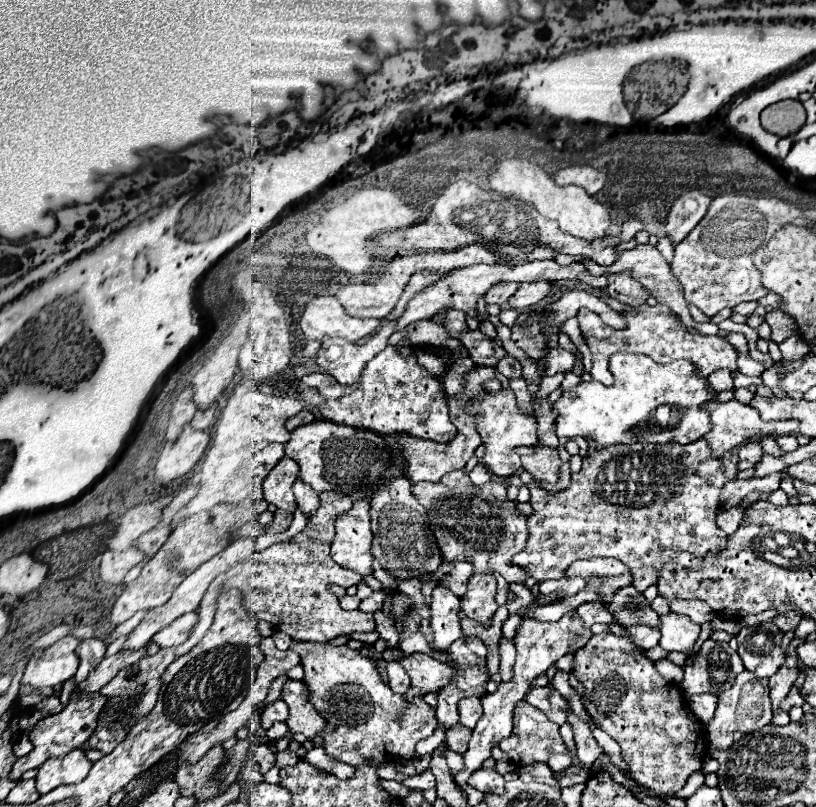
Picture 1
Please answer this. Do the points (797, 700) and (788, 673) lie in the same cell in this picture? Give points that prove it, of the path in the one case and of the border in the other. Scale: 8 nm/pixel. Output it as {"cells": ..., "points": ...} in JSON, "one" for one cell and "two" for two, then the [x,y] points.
{"cells":"two","points":[[781,710],[780,706],[783,704],[783,701],[786,699],[786,696],[788,696],[790,690],[794,686],[796,686]]}

